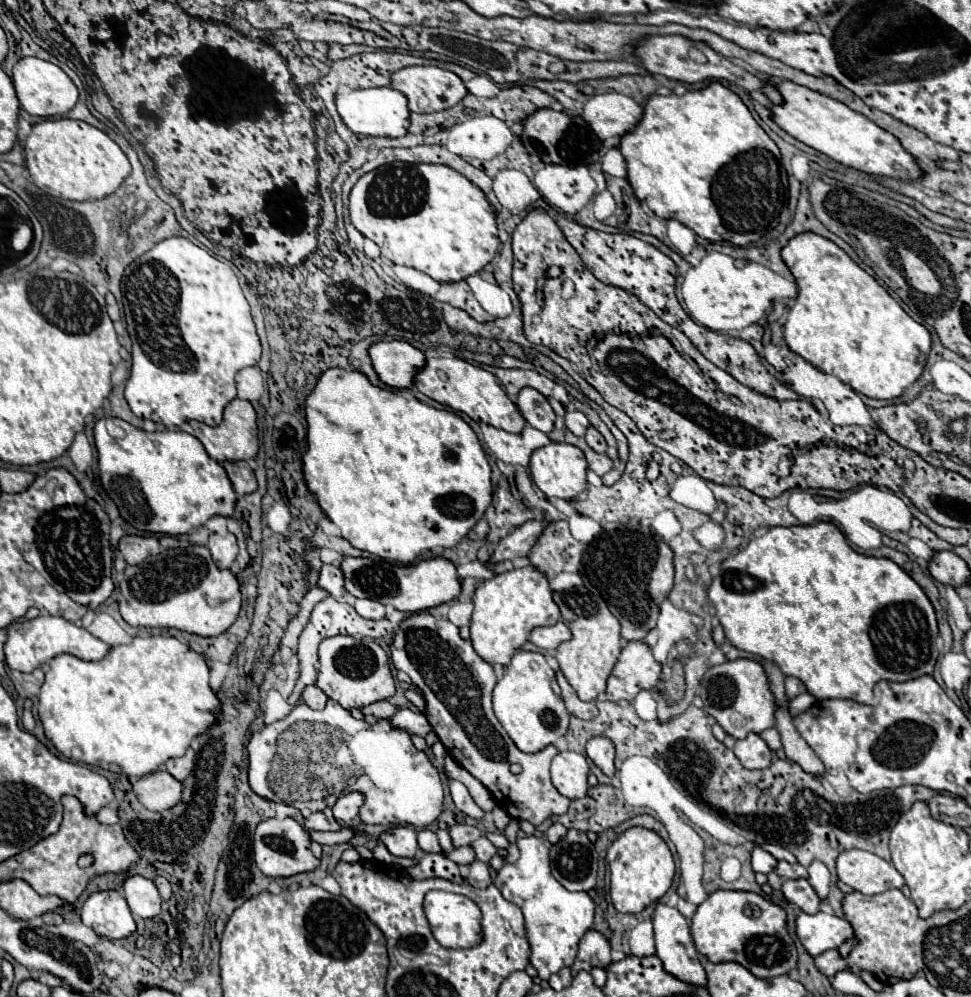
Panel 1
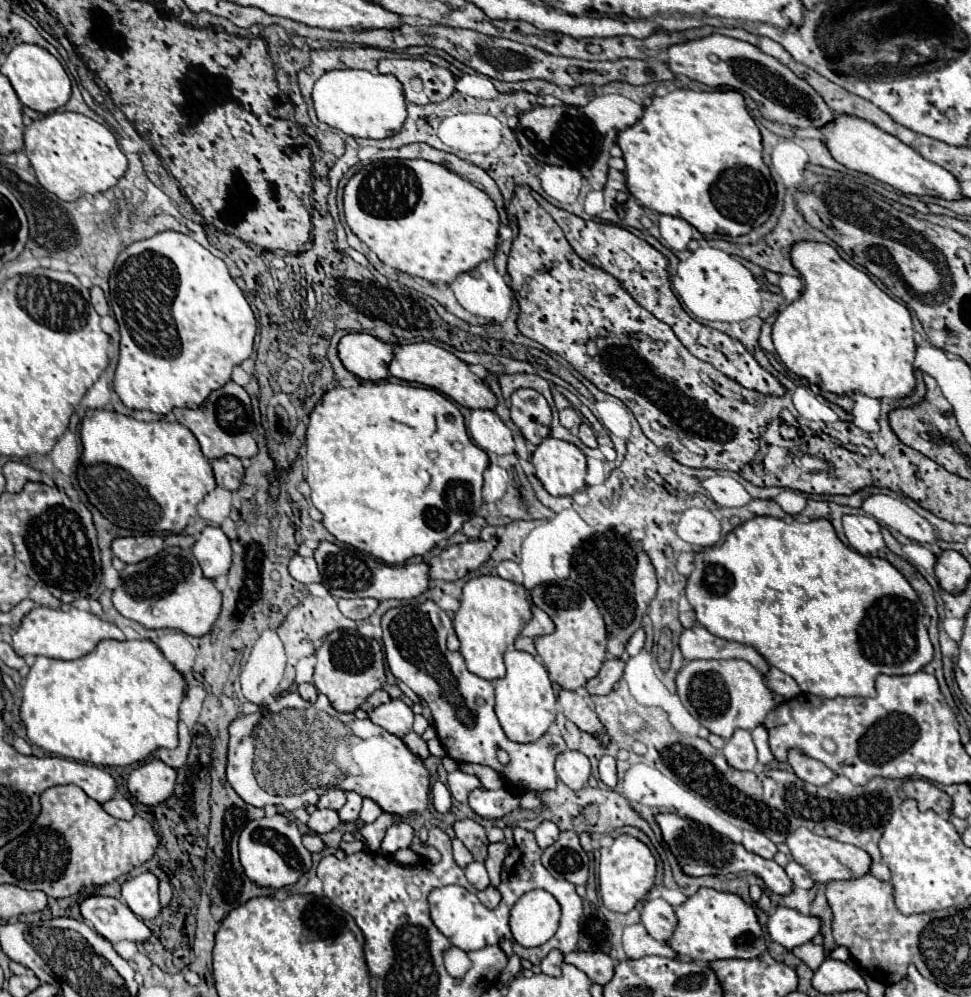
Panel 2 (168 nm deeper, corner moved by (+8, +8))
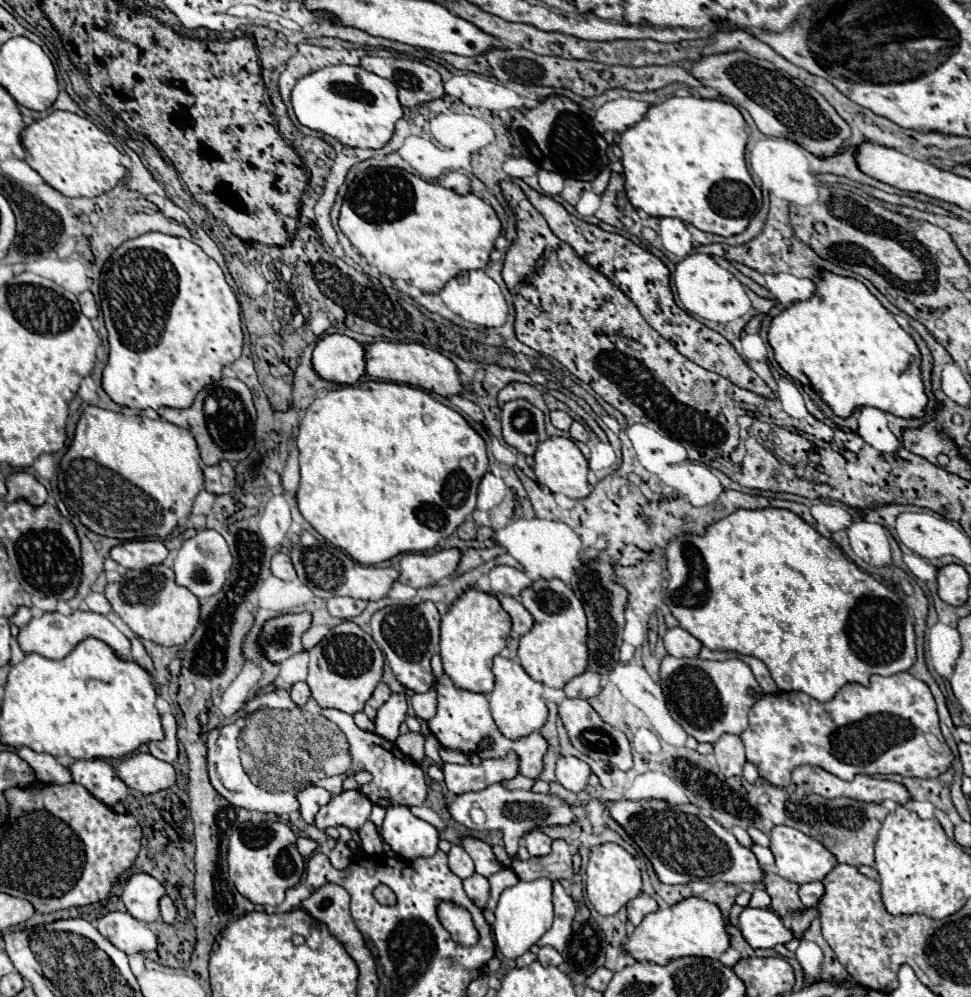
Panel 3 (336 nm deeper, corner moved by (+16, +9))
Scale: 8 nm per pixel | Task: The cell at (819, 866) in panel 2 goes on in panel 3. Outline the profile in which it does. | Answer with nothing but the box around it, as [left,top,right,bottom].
[770,825,836,885]

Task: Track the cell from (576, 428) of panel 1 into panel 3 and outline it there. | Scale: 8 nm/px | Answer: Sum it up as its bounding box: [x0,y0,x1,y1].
[550,411,572,431]

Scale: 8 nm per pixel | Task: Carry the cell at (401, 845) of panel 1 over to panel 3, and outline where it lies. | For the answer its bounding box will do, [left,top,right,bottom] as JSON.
[382,807,440,859]

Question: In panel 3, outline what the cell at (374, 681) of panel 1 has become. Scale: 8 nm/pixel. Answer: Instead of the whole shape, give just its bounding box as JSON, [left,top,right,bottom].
[308,621,384,713]

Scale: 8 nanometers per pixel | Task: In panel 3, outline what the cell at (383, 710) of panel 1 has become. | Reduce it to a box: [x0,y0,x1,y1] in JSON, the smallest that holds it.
[368,683,392,709]

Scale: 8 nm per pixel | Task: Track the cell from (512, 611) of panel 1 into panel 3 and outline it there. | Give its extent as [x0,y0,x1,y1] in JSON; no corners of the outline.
[440,589,512,693]

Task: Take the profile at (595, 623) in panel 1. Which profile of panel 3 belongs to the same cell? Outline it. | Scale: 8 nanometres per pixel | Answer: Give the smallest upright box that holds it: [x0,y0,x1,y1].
[518,579,586,689]

